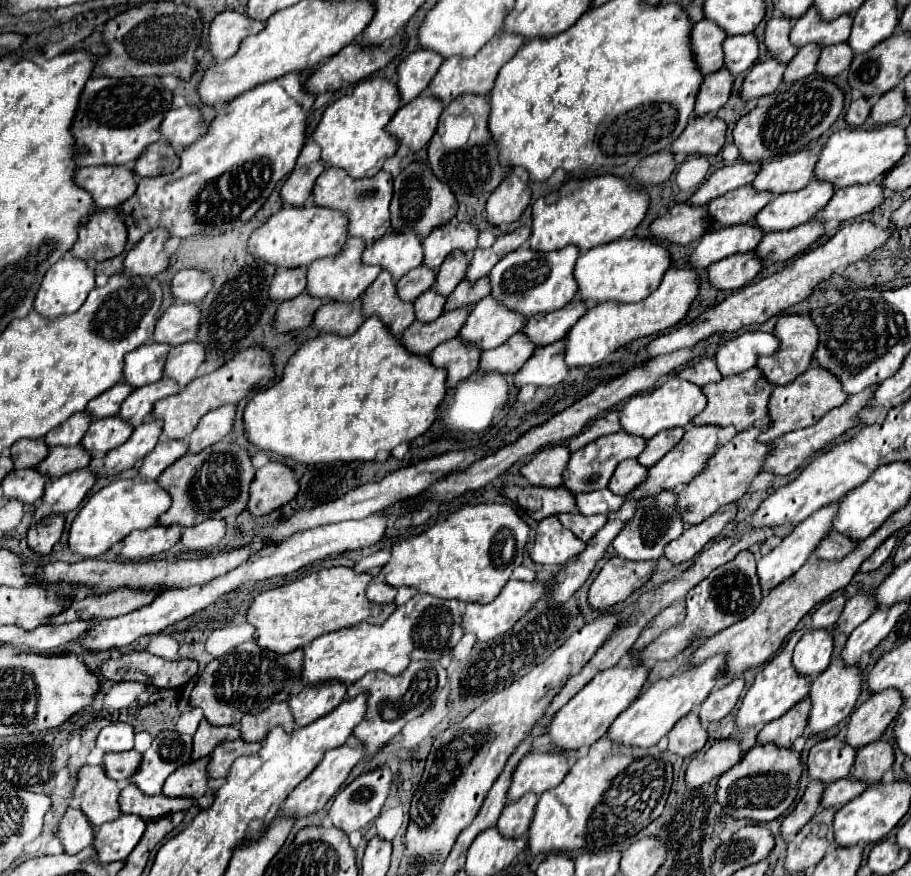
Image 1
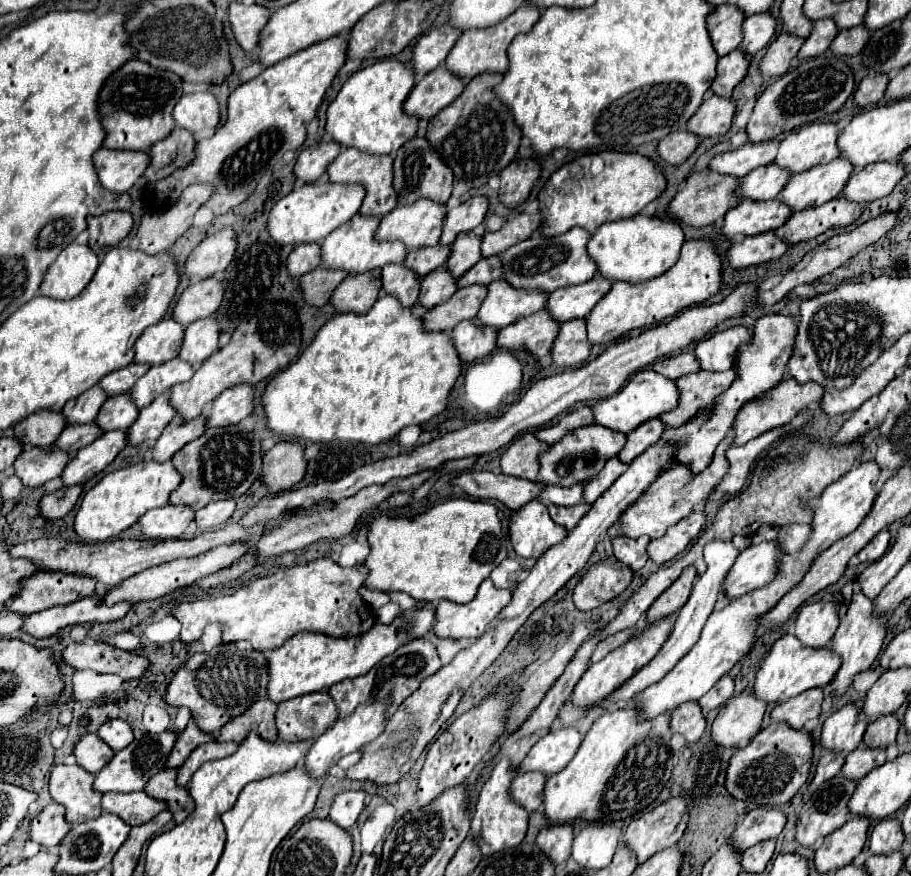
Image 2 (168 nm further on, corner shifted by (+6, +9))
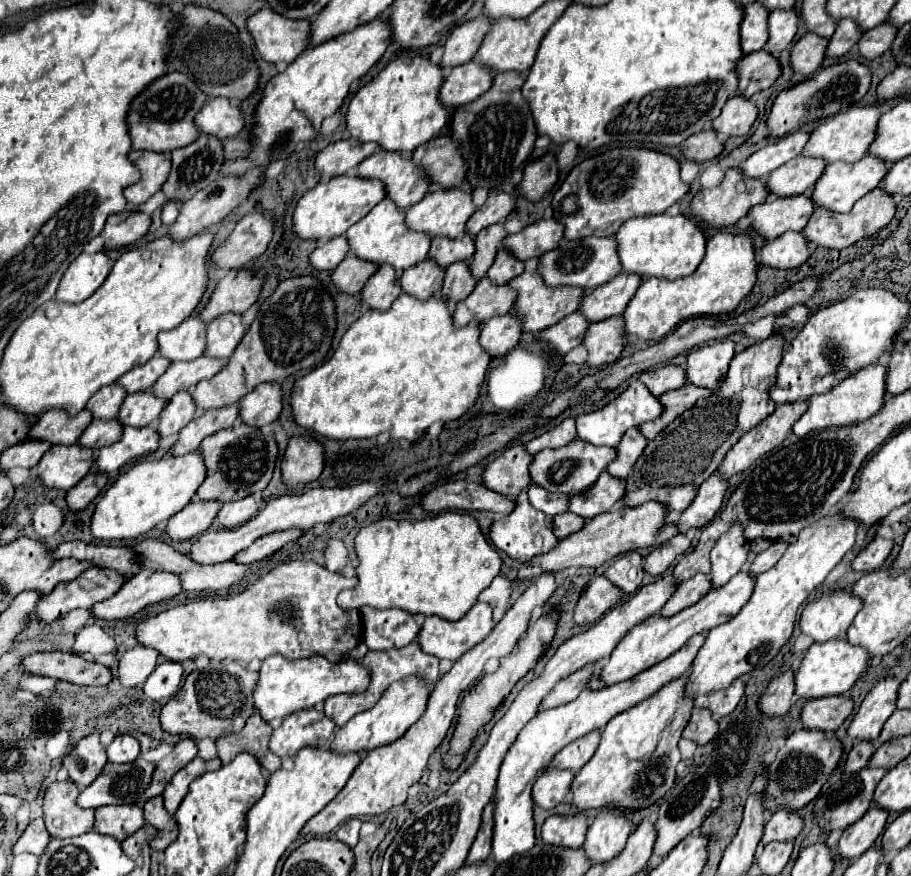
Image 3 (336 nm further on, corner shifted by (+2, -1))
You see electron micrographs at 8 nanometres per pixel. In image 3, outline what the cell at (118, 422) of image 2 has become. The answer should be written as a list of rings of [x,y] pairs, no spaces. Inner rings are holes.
[[[150,391],[132,393],[124,399],[118,421],[122,425],[132,425],[132,427],[144,427],[144,425],[150,425],[152,421],[156,423],[164,405],[166,405],[166,399],[156,397]]]

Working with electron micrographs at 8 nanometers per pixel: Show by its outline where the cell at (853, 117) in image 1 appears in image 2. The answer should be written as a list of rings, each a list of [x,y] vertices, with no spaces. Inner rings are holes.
[[[876,75],[870,79],[864,77],[854,93],[854,105],[858,107],[868,107],[868,105],[876,105],[882,101],[884,91],[886,91],[886,83],[888,83],[888,75]]]

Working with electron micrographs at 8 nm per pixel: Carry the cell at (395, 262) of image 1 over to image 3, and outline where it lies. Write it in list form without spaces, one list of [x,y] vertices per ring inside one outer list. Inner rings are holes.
[[[460,187],[454,189],[434,189],[420,203],[408,209],[406,223],[414,231],[436,235],[446,235],[456,239],[464,233],[464,227],[476,205],[472,203],[470,191]]]

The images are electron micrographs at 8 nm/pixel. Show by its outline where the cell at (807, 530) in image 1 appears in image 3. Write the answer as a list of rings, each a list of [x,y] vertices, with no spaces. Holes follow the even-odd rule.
[[[740,571],[736,577],[732,577],[724,587],[716,587],[712,589],[704,599],[700,599],[696,605],[672,615],[672,617],[660,617],[658,613],[644,619],[644,623],[638,623],[636,627],[632,627],[632,631],[628,631],[628,635],[614,647],[608,663],[602,669],[602,679],[608,685],[632,679],[634,675],[638,675],[644,669],[650,669],[652,665],[668,659],[672,653],[676,653],[692,635],[702,633],[702,631],[710,631],[714,627],[718,627],[720,623],[732,619],[750,599],[752,595],[752,587],[754,587],[754,579],[750,577],[748,571]]]

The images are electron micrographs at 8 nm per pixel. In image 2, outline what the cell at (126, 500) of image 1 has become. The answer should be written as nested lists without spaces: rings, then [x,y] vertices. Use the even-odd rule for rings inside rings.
[[[140,461],[136,465],[116,469],[104,475],[90,491],[86,491],[74,517],[74,531],[84,543],[104,543],[134,525],[146,511],[168,505],[168,497],[178,485],[180,473],[174,469],[172,461]]]

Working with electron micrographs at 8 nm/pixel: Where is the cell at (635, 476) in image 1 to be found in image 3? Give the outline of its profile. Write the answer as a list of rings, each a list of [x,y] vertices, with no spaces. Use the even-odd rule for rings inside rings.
[[[604,471],[588,491],[570,497],[568,511],[582,515],[584,519],[592,519],[600,513],[606,513],[616,501],[620,501],[624,487],[626,485],[622,479],[616,479]]]

